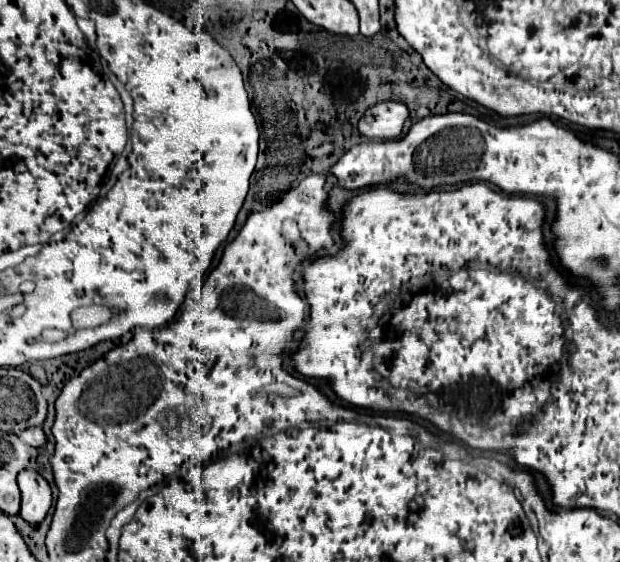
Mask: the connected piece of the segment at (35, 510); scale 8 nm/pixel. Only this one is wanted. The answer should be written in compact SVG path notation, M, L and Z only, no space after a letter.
M24 469L18 473L18 487L22 493L20 515L32 525L40 523L52 505L52 489L48 481L38 471Z

